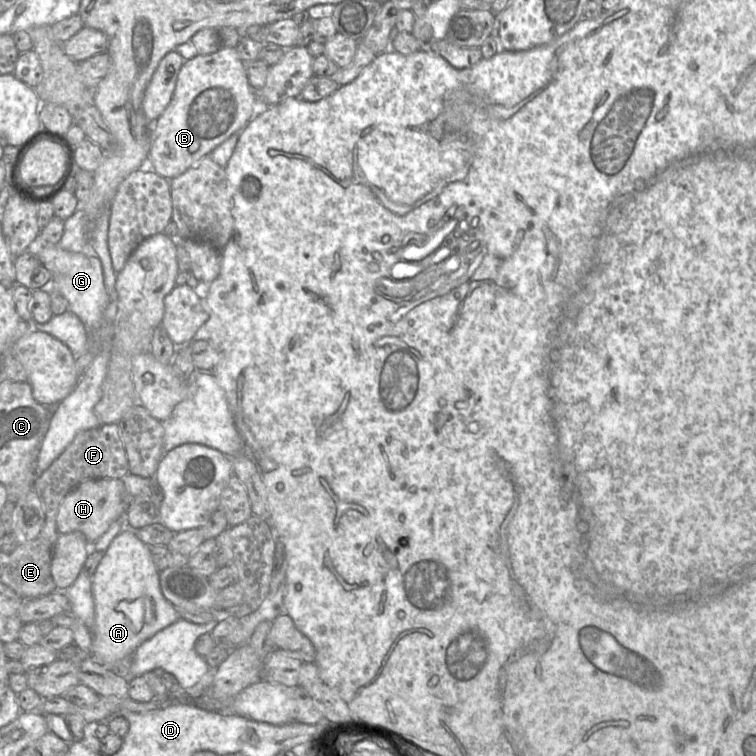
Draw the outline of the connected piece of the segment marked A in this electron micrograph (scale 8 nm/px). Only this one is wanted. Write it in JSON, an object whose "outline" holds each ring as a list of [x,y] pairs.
{"outline":[[[128,527],[113,539],[104,552],[92,576],[95,604],[92,656],[100,664],[117,667],[144,641],[180,619],[179,610],[162,593],[159,572],[150,547]]]}

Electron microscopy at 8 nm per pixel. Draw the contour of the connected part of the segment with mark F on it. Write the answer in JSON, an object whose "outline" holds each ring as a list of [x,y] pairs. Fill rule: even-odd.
{"outline":[[[117,424],[99,425],[76,434],[72,442],[39,476],[33,488],[42,500],[45,522],[38,537],[54,546],[59,538],[56,518],[61,502],[76,485],[94,479],[122,479],[129,474],[127,455]]]}

